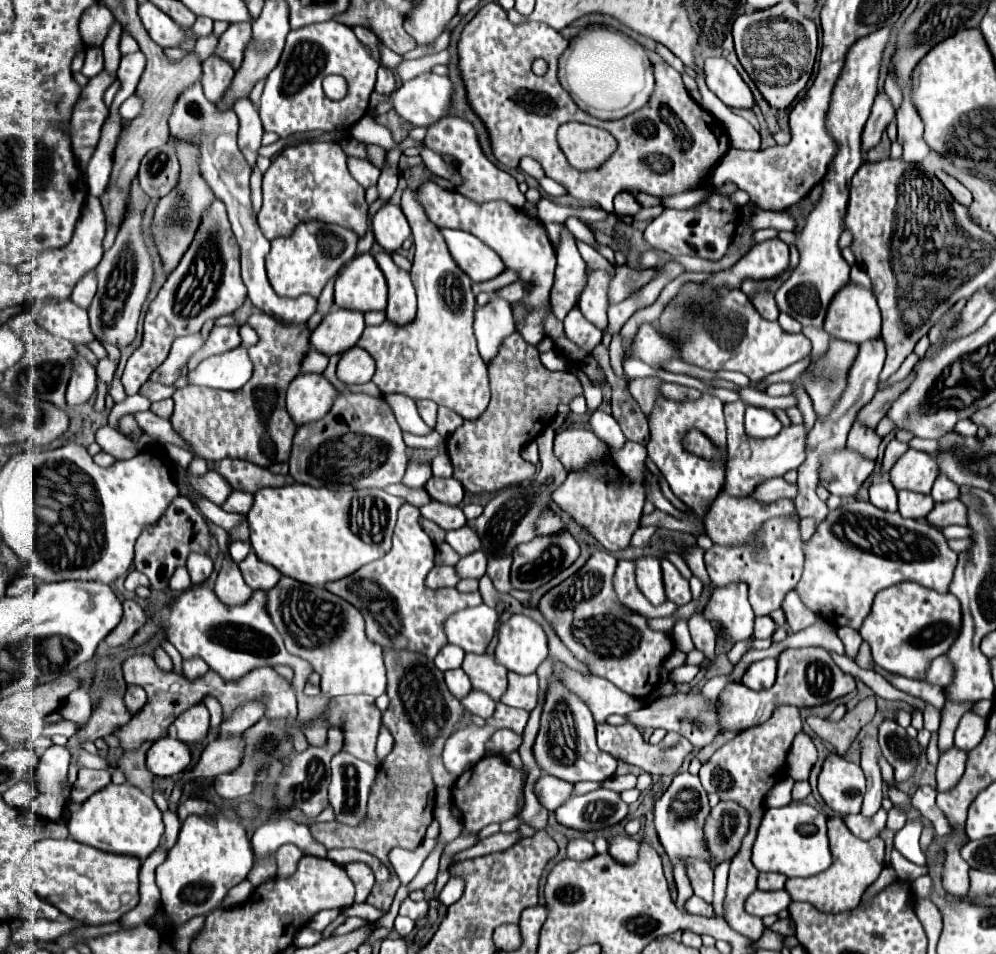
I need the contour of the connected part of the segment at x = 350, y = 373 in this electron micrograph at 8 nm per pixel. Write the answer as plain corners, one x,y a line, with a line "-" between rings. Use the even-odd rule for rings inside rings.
352,347
340,355
338,361
338,379
346,385
352,383
368,383
374,375
374,361
360,347

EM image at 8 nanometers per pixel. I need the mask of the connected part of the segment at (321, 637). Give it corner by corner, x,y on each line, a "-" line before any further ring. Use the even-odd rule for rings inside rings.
280,577
276,587
268,591
268,615
284,637
288,653
306,659
320,675
322,695
316,699
320,699
322,705
328,705
336,695
362,693
378,697
386,691
382,649
368,641
364,619
348,601
328,593
324,587
312,587
290,577

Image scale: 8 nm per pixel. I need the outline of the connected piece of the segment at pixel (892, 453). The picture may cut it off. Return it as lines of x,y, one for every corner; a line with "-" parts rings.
892,439
892,441
888,443
888,447
886,447
886,455
884,455
884,461
882,461
882,471
888,473
888,471
892,469
892,465
896,463
896,459
898,459
908,447
910,447
908,443
902,443
902,441
898,441
898,439

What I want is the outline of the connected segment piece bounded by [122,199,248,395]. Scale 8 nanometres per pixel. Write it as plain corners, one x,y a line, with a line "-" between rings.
216,199
206,211
196,237
190,249
184,253
180,265
170,273
146,311
142,345
128,357
126,369
122,373
126,395
136,395
138,389
148,381
150,373
166,361
170,345
176,337
198,333
206,321
232,315
244,305
246,297
246,285
240,277
240,247
230,229
226,207

